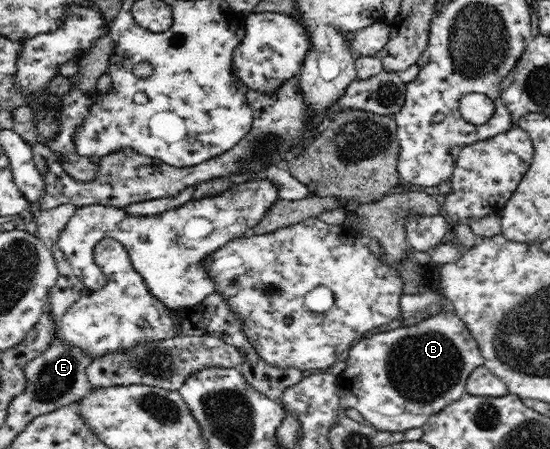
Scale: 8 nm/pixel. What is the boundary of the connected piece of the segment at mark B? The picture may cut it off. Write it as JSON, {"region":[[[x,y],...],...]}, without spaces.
{"region":[[[439,313],[413,327],[397,327],[395,331],[384,331],[361,338],[351,346],[344,361],[345,369],[337,375],[339,409],[356,409],[369,426],[384,432],[400,432],[422,428],[429,416],[439,413],[446,405],[459,401],[466,394],[466,383],[470,373],[484,365],[484,357],[478,342],[466,328],[466,322],[451,313]]]}

